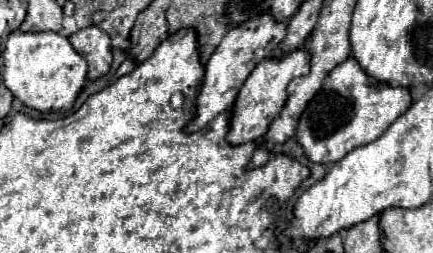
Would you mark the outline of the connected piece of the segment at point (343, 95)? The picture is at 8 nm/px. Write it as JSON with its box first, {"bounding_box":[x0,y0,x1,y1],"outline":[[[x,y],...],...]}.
{"bounding_box":[296,57,412,163],"outline":[[[354,57],[336,65],[300,115],[296,137],[314,163],[336,163],[360,145],[376,141],[412,105],[408,87],[392,87],[370,77]]]}

